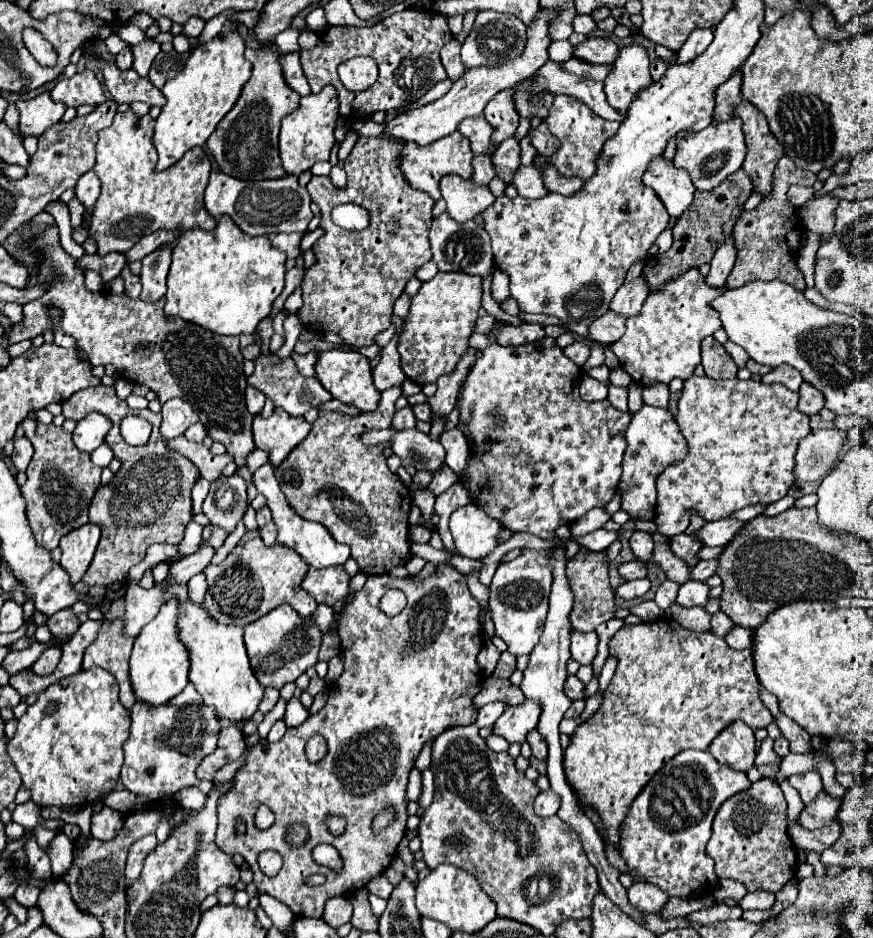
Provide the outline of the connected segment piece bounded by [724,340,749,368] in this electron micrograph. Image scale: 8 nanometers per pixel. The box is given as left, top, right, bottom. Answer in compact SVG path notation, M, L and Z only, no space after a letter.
M728 340L724 343L724 348L731 355L738 368L746 366L749 356L742 347Z

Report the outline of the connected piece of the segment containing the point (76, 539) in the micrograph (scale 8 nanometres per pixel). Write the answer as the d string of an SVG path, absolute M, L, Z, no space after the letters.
M90 522L78 530L68 532L60 540L60 550L62 550L60 566L68 572L72 584L80 582L86 566L92 562L98 542L100 542L100 528Z

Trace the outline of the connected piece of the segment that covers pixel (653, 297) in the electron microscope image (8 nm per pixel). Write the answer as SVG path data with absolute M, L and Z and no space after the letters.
M698 268L688 270L670 284L664 284L658 292L650 294L640 314L626 320L624 336L610 346L620 360L620 366L640 386L656 382L670 384L672 378L688 380L700 364L702 340L722 328L718 312L710 306L710 302L720 294L724 294L724 288L708 286Z

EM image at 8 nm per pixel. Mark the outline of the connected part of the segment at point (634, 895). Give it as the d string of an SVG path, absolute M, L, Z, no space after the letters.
M634 882L628 888L628 898L634 906L638 906L644 912L660 912L660 908L666 904L668 894L664 894L658 886L646 884L646 882Z

